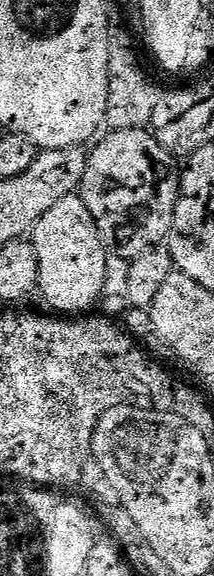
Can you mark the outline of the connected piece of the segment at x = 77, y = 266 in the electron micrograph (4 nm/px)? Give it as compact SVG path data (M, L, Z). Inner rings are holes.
M77 193L64 196L64 200L53 200L49 205L50 207L45 207L42 210L40 220L34 226L32 241L36 256L46 256L48 258L48 264L44 260L44 266L38 266L38 268L44 268L44 272L38 272L38 276L44 276L44 278L38 278L38 284L52 284L52 288L37 288L37 293L40 296L48 296L52 292L52 298L48 299L52 300L49 307L51 311L62 316L78 316L89 311L86 309L101 296L102 289L106 286L106 257L108 257L108 251L96 224L92 220L92 212L88 212L84 200Z

